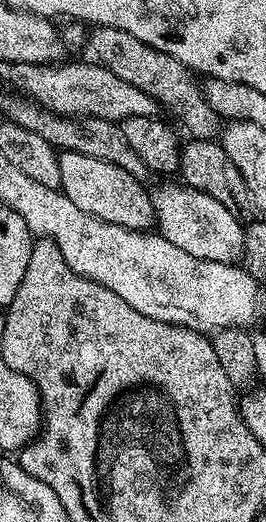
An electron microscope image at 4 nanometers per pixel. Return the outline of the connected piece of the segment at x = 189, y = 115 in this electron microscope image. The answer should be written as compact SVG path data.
M92 26L87 35L88 45L96 56L94 58L106 69L131 83L133 87L139 87L139 91L147 91L147 95L154 97L164 112L166 109L170 113L170 118L178 117L185 124L190 138L218 140L223 128L223 119L205 98L202 82L192 69L179 63L179 59L163 51L155 51L155 47L147 47L147 43L135 39L135 35L120 31L117 27Z

